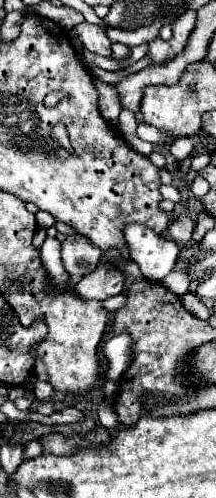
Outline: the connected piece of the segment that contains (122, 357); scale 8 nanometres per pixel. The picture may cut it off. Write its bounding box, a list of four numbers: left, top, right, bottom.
[102,335,130,381]

